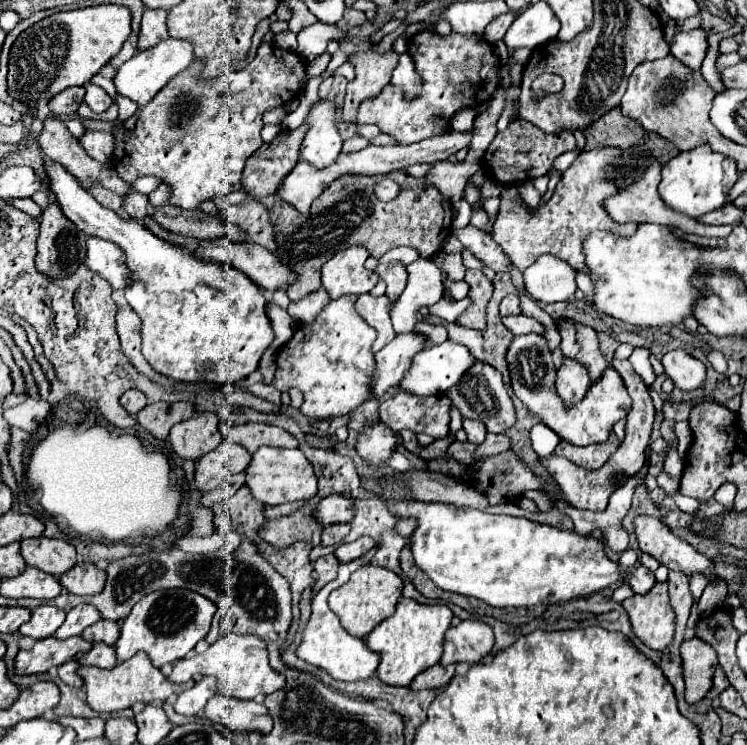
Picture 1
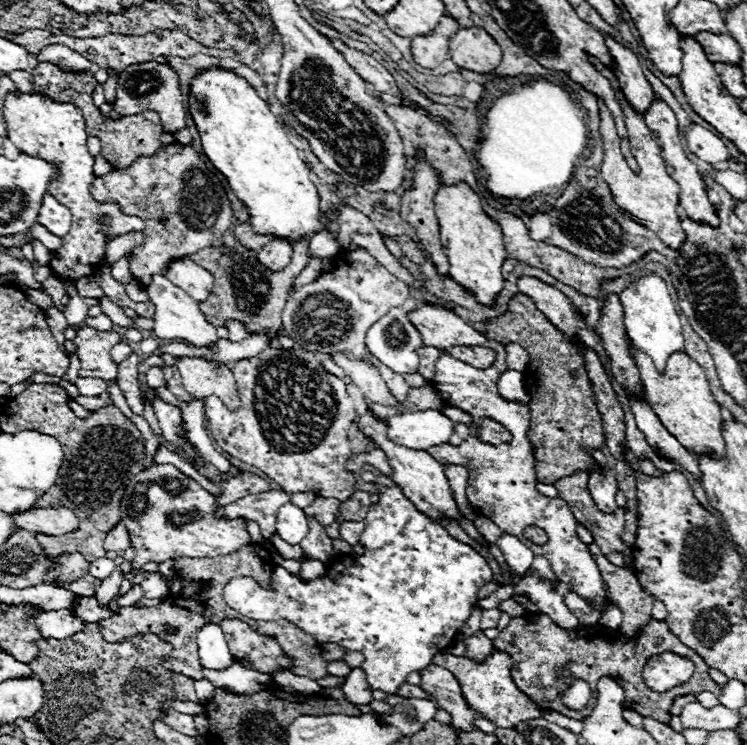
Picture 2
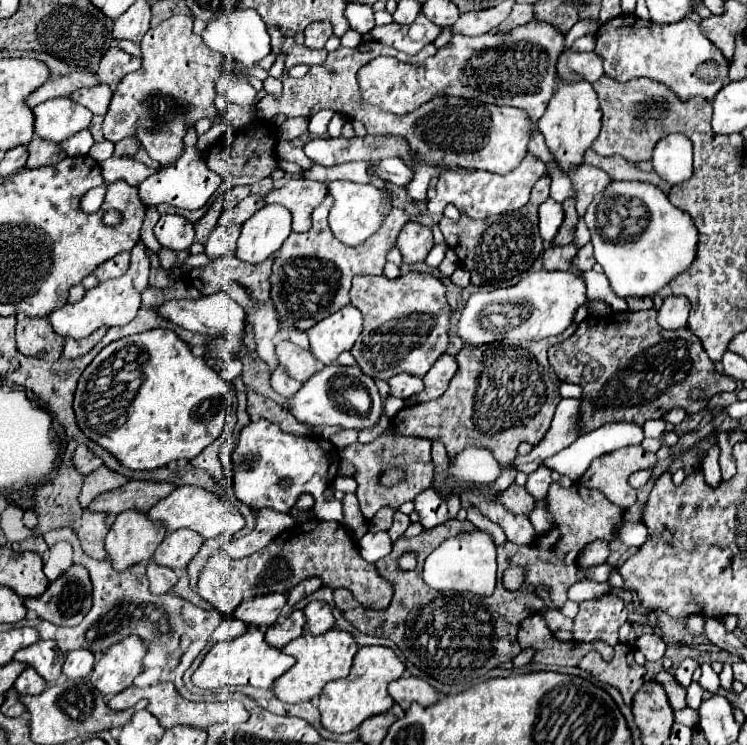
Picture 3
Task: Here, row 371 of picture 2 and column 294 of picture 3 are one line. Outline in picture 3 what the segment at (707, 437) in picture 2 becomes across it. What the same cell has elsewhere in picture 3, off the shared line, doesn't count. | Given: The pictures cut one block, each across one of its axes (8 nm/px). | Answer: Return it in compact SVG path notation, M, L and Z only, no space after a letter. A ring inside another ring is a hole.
M330 628L326 634L320 634L320 636L310 636L310 634L298 636L290 644L286 644L282 650L284 650L284 654L294 656L296 664L286 674L282 674L282 678L278 678L278 682L274 682L274 694L278 694L278 698L282 698L282 702L298 704L302 700L304 702L316 700L316 696L322 692L322 688L330 680L346 678L346 674L350 672L350 666L352 666L352 658L358 652L358 644L350 632Z

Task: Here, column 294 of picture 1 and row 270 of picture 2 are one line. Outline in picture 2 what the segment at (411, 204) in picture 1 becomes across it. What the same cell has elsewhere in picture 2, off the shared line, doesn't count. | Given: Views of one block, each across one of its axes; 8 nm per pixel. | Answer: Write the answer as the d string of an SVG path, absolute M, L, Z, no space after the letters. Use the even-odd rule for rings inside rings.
M306 236L294 244L292 262L282 272L272 272L270 268L266 268L256 258L240 256L240 254L232 252L230 248L226 248L224 244L210 246L210 248L204 248L204 250L192 254L190 260L194 260L196 264L202 264L202 268L206 266L208 272L214 272L212 294L200 304L204 318L210 324L214 324L216 328L222 326L228 318L236 318L236 320L242 320L246 324L248 332L262 332L262 330L268 330L270 334L278 332L282 326L280 324L280 312L282 312L282 308L290 296L292 282L310 260L308 244L310 244L310 236Z

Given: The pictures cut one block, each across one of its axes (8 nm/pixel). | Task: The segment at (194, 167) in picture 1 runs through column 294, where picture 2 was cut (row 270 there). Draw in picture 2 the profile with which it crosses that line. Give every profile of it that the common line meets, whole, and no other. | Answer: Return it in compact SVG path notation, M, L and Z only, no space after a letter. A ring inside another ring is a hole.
M6 94L4 108L2 108L4 120L6 120L6 132L10 142L22 150L22 152L34 152L34 156L42 156L44 160L54 160L54 164L60 166L60 178L52 180L48 186L48 192L64 204L72 214L72 228L68 236L62 238L62 248L50 252L50 266L56 276L62 278L84 278L94 276L96 270L102 266L104 258L104 246L106 246L106 232L118 234L118 232L139 231L144 233L145 224L138 216L126 216L122 214L120 206L116 202L98 202L90 194L90 184L94 180L92 166L94 156L88 152L86 146L86 126L84 118L78 106L56 102L50 96L42 94ZM108 214L110 216L110 230L102 230L96 224L96 218Z

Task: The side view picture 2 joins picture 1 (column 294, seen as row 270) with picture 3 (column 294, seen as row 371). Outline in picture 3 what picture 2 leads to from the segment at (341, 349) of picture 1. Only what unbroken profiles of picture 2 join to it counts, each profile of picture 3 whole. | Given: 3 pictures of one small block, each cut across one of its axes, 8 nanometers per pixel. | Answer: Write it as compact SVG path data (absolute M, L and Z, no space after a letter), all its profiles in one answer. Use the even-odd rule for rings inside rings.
M278 366L272 374L274 374L274 376L272 376L272 388L274 388L280 396L290 396L290 394L294 394L294 390L298 390L298 386L302 386L302 384L296 382L294 378L290 378L282 366Z

